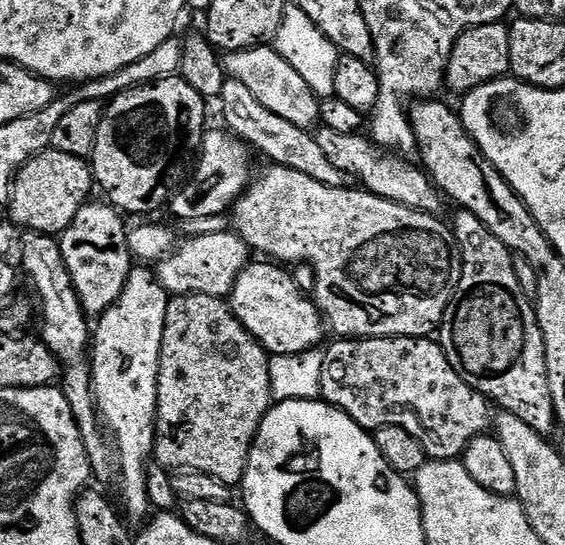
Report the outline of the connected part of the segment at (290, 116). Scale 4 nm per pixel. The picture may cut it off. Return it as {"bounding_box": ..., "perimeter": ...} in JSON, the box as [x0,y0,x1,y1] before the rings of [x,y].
{"bounding_box":[222,46,320,131],"perimeter":[[[274,46],[251,47],[248,51],[233,51],[222,56],[223,68],[230,78],[241,81],[269,113],[277,113],[277,117],[285,117],[285,121],[296,125],[304,131],[312,130],[319,123],[320,99],[313,93],[309,85],[302,80],[301,73],[281,57]]]}

